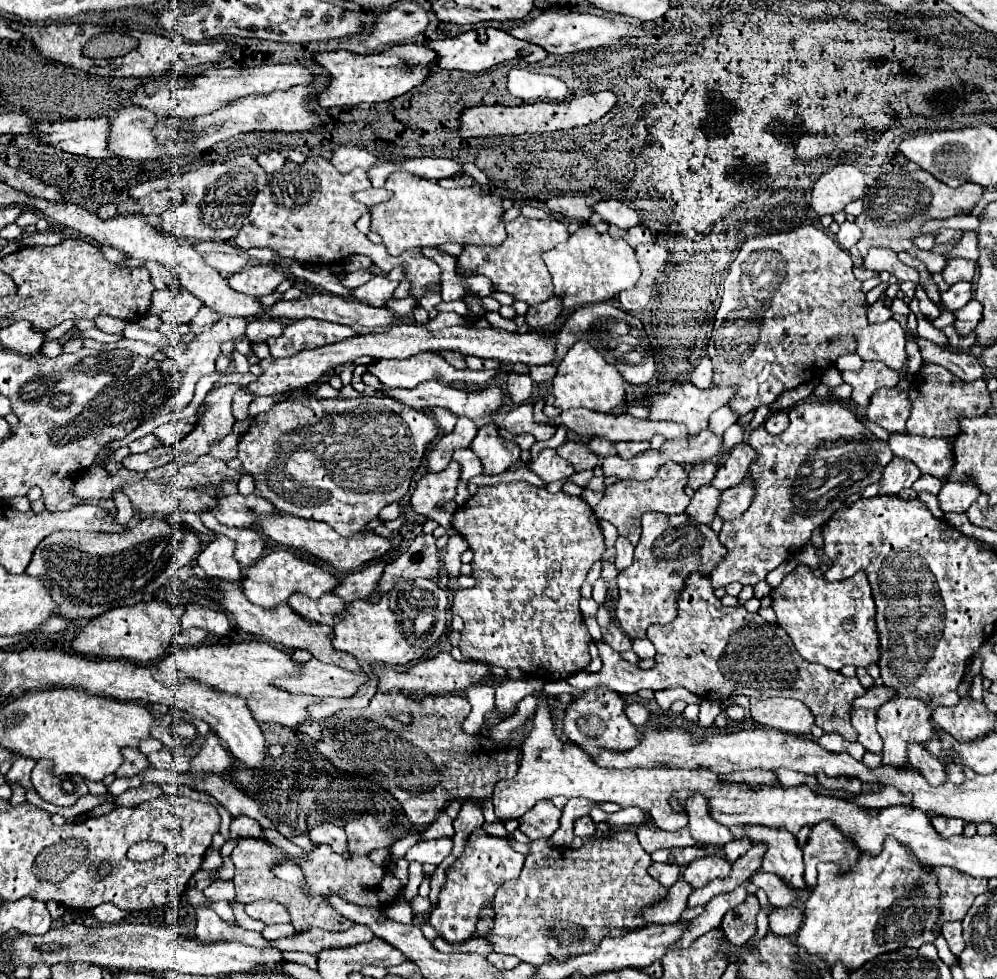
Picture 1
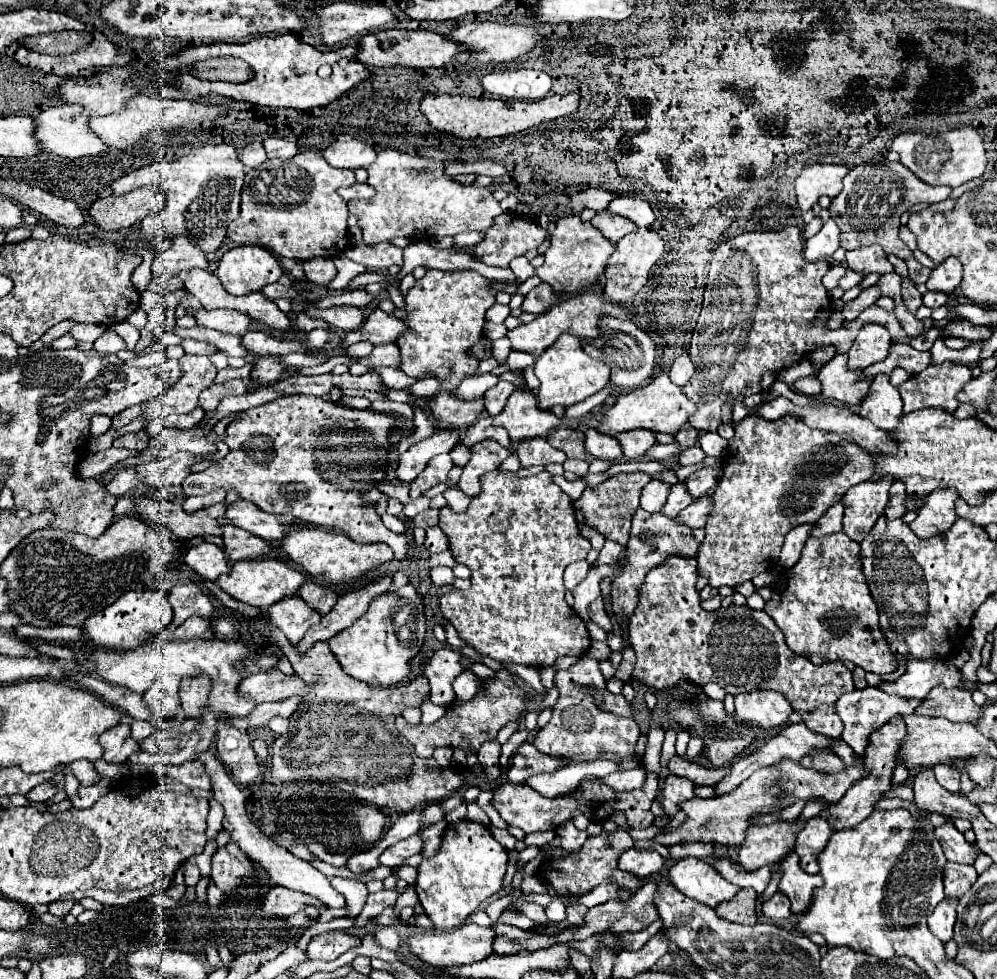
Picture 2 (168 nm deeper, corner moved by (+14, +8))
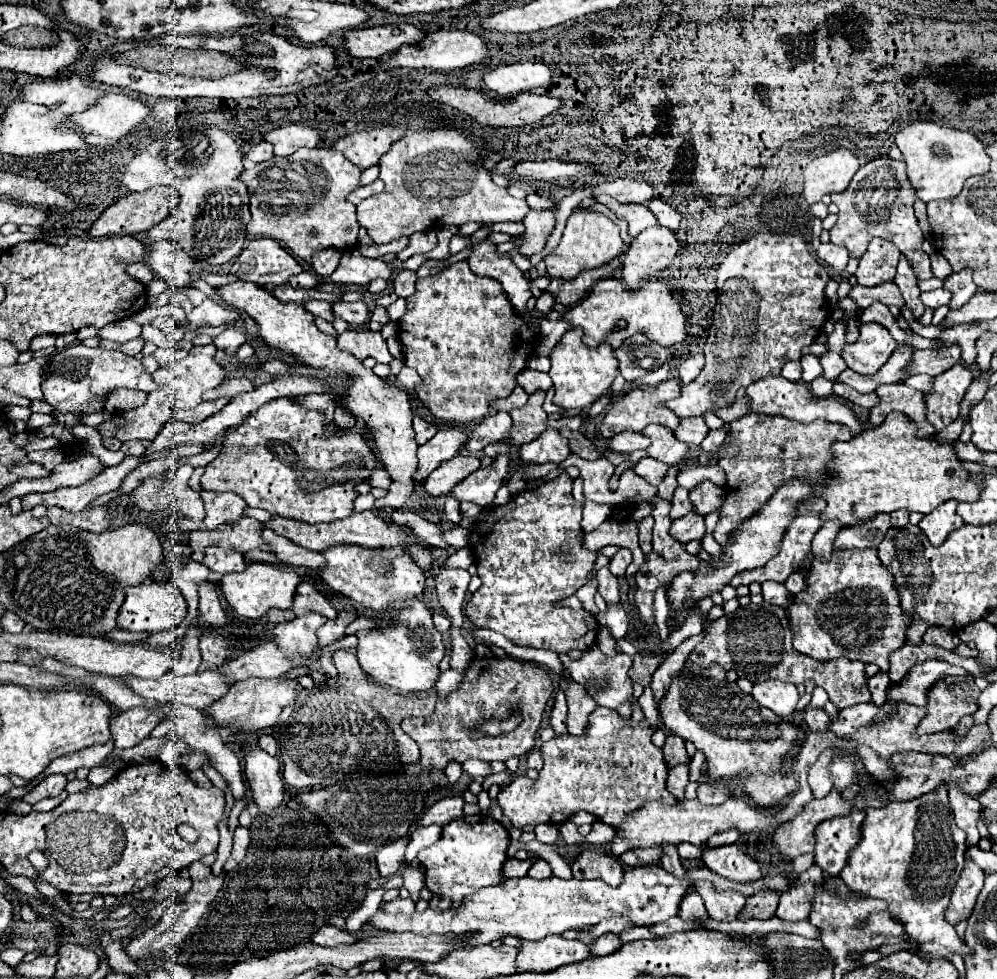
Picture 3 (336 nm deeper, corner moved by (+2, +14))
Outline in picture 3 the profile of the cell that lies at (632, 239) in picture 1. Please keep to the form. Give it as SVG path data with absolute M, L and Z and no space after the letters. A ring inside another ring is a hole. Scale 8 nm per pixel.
M606 194L596 196L594 200L600 202L600 204L604 204L604 206L608 206L618 218L624 218L630 224L628 226L628 232L630 232L632 238L638 236L642 230L658 224L656 216L646 206L642 206L642 204L620 204L612 196Z

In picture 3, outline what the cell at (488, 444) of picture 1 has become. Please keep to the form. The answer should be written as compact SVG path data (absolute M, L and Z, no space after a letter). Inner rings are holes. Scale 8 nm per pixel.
M498 456L488 470L476 470L466 480L456 484L452 496L458 502L488 506L508 476L508 464L510 464L508 456Z

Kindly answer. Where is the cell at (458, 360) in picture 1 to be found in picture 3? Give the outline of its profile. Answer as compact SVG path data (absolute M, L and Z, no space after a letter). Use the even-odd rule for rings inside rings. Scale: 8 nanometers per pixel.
M456 262L448 268L444 268L440 274L436 276L430 276L430 278L424 278L424 280L418 280L416 282L416 292L410 296L410 300L406 298L406 314L398 320L398 340L402 344L402 354L404 354L404 364L414 368L422 382L414 388L416 396L422 400L422 404L432 412L432 416L440 418L440 420L446 420L446 422L472 422L472 420L480 420L480 418L486 418L490 414L490 400L494 398L506 398L510 396L510 390L516 388L516 376L526 370L526 364L528 364L528 358L532 356L536 344L538 344L538 334L534 332L534 328L526 328L528 322L518 314L514 312L514 308L510 308L510 300L506 296L506 292L502 290L502 286L492 280L492 278L480 278L480 276L474 276L472 270L468 268L468 262Z

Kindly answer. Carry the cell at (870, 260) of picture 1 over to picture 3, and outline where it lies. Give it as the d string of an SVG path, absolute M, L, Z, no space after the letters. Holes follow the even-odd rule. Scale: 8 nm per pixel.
M874 238L868 244L866 254L860 258L860 266L856 270L856 280L860 286L878 286L886 280L894 280L896 264L900 260L900 252L894 244L882 238Z

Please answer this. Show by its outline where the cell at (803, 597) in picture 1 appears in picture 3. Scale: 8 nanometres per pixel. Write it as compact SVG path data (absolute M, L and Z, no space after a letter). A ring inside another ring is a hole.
M854 548L832 552L830 562L814 558L806 582L808 588L796 594L788 606L794 648L816 660L848 658L872 662L880 670L888 670L888 654L904 644L912 616L902 612L900 594L894 590L894 576L882 566L878 552L874 548Z

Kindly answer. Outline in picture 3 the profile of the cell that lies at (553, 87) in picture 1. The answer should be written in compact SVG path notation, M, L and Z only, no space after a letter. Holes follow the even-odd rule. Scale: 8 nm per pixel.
M516 62L498 66L482 76L488 90L500 96L516 96L550 82L550 68L542 62Z

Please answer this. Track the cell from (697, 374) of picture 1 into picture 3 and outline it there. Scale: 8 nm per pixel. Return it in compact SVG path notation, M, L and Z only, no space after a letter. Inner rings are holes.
M696 354L696 356L686 358L686 360L680 364L680 368L678 368L680 380L682 380L684 384L692 382L692 380L700 374L702 368L704 368L704 354Z

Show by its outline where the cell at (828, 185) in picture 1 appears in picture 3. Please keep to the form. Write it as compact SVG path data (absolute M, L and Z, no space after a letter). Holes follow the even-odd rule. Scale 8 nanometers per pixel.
M842 148L816 158L804 170L804 198L808 204L814 204L820 202L824 194L846 190L858 168L860 160Z

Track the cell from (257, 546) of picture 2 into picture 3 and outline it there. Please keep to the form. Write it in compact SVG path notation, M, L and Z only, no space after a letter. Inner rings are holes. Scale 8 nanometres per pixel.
M268 528L262 532L262 538L272 548L272 554L276 554L276 558L280 562L284 562L286 566L306 566L310 570L320 572L324 568L324 564L326 564L324 556L320 556L316 552L310 552L310 550L298 546L298 544L292 544L288 538L276 536Z

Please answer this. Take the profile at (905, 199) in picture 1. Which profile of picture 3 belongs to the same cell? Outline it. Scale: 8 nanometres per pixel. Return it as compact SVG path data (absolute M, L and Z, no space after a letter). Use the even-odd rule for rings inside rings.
M890 158L870 160L854 174L850 186L844 192L832 194L830 198L840 208L838 220L830 230L830 242L838 246L844 244L850 258L854 256L862 258L872 238L886 238L894 242L896 248L906 256L918 280L932 278L930 258L922 250L924 236L912 210L916 190L910 186L910 180L906 176L906 164L902 160L890 160Z

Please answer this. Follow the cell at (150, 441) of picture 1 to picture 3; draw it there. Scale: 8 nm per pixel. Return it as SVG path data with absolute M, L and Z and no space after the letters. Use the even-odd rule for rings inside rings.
M128 440L128 442L122 444L120 450L122 450L126 456L142 456L148 446L150 446L150 442L146 442L146 440Z

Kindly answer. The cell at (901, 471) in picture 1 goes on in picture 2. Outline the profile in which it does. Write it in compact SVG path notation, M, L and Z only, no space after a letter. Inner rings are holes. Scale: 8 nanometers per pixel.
M866 480L852 486L842 502L844 502L844 532L854 540L862 542L862 538L870 532L878 516L884 512L888 502L888 490L892 482L874 482Z

